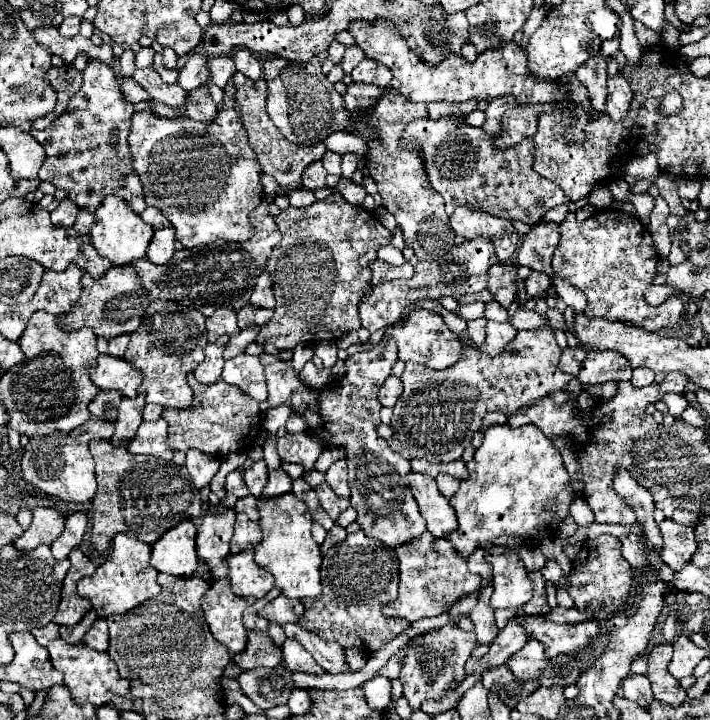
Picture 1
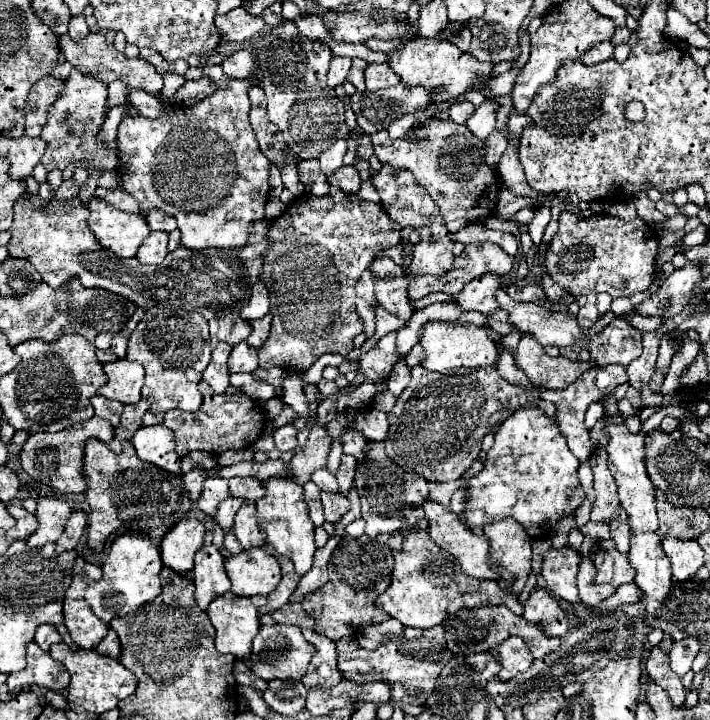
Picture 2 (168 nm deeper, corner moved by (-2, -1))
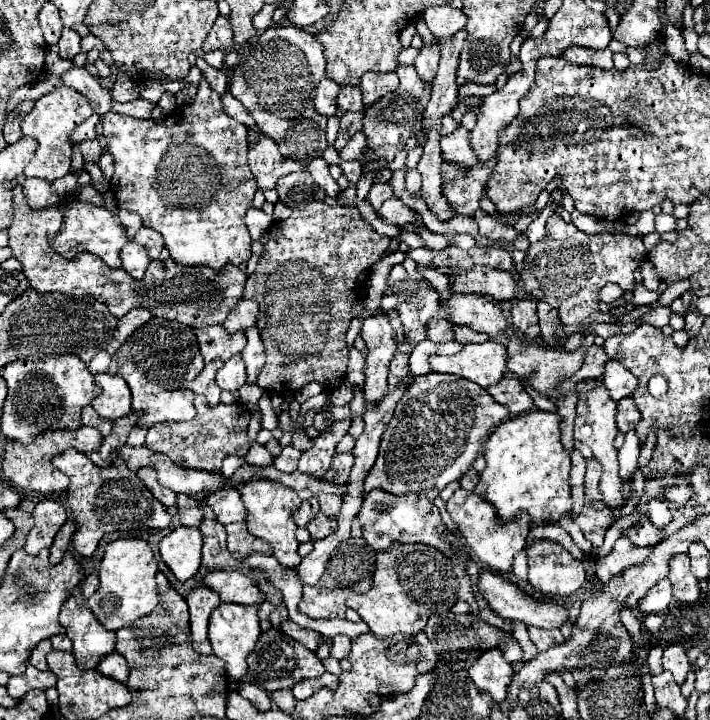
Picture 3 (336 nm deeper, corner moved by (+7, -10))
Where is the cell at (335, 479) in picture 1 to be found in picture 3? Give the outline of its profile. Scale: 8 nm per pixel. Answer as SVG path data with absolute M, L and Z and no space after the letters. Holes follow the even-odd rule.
M348 452L348 454L336 454L334 456L334 462L330 466L330 470L326 472L326 482L334 482L336 486L344 486L346 484L346 478L350 474L350 468L354 464L354 456Z

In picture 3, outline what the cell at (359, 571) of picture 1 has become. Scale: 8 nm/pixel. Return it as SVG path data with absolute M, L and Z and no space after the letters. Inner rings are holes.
M350 538L334 550L330 556L330 562L326 564L326 570L316 586L304 586L300 612L318 620L318 618L346 618L352 622L360 622L360 616L346 606L346 598L350 594L364 594L370 590L372 584L372 570L376 568L376 552L362 542L362 538Z

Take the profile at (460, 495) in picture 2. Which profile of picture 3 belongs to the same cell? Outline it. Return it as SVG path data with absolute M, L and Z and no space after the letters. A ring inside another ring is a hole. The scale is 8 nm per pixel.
M458 488L450 496L450 500L446 502L446 510L452 522L456 524L458 532L462 534L462 538L466 538L466 542L470 544L472 552L478 556L480 562L486 562L500 574L512 572L514 554L524 550L526 536L530 532L530 526L526 526L526 518L522 518L522 522L508 522L506 526L498 526L498 522L494 522L494 508L486 504L482 498L478 498L478 494L468 492L464 488Z

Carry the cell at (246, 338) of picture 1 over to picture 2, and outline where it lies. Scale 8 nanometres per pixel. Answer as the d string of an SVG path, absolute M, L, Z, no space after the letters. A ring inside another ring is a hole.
M245 341L235 345L229 355L229 371L231 373L251 373L257 369L257 351L251 349Z

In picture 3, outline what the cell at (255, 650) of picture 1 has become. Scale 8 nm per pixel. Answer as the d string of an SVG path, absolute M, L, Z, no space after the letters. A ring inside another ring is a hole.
M270 628L268 632L260 634L256 648L248 654L246 662L248 662L248 674L246 674L248 682L252 682L268 692L292 688L296 682L300 682L304 678L318 678L326 672L320 658L316 658L314 652L310 652L306 646L302 646L294 638L282 634L278 628Z

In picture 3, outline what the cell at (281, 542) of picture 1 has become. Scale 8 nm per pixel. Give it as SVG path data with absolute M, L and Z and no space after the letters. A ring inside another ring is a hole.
M250 480L250 482L242 484L240 494L242 494L242 500L248 510L246 522L248 522L250 534L270 542L274 548L274 556L278 558L280 564L284 564L288 568L298 566L298 562L302 560L298 554L300 542L294 536L296 528L298 528L298 526L294 526L294 512L298 510L298 506L302 502L298 498L298 494L294 494L294 490L290 490L288 486L282 486L280 482L260 482L260 480Z

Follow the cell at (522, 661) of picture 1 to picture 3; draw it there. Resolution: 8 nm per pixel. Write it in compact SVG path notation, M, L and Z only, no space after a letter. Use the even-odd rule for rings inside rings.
M486 650L478 662L468 670L472 682L478 686L478 690L490 692L490 696L496 702L504 702L506 688L514 676L512 664L504 660L502 650Z

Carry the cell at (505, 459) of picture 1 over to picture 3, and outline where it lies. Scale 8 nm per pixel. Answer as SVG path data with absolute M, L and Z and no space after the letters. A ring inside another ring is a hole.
M528 410L516 418L502 422L488 438L484 448L486 468L474 492L490 502L500 524L514 522L526 512L534 526L558 524L558 520L572 510L570 496L570 456L560 442L558 414Z

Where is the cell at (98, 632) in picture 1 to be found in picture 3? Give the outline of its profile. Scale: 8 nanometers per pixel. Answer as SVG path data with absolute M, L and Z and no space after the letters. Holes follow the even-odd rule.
M118 652L106 654L106 656L100 660L100 664L98 664L98 668L96 668L96 670L98 670L98 672L102 672L104 676L116 678L118 682L124 682L124 684L126 684L128 672L130 672L130 668L128 668L126 660L124 660Z

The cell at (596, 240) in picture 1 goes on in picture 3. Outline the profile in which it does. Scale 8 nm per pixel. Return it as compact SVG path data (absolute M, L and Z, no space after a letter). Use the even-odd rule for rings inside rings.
M550 216L546 230L546 238L528 248L520 280L536 300L544 300L556 308L564 324L582 326L584 320L598 310L598 292L608 282L618 284L624 292L634 290L634 272L648 256L640 236L622 232L586 234L574 224L566 224L560 216ZM570 280L576 284L570 284Z

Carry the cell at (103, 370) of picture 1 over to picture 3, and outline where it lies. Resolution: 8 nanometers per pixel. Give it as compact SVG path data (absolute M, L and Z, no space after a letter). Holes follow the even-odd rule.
M96 374L96 384L102 392L92 400L92 408L108 420L118 420L132 412L130 406L130 388L124 378L112 374Z

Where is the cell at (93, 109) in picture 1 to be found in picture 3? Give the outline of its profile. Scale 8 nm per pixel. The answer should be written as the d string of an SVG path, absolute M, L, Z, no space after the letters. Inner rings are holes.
M60 86L54 88L52 92L48 92L46 96L42 96L40 100L36 100L32 112L26 114L24 122L22 122L22 132L24 136L32 136L38 140L38 150L36 156L32 158L32 162L26 166L24 174L26 176L36 176L36 178L44 178L44 180L54 180L54 178L62 178L68 174L68 152L70 152L70 136L74 132L76 126L80 126L86 118L90 118L94 112L88 104L88 100L76 92L74 88L68 86Z

